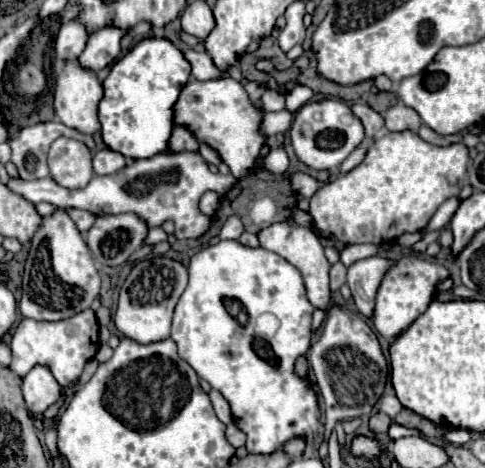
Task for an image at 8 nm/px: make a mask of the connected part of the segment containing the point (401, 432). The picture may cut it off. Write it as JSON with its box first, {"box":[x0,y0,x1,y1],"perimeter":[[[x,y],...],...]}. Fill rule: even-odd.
{"box":[388,424,420,441],"perimeter":[[[391,424],[389,430],[388,430],[388,434],[390,437],[391,441],[394,441],[396,439],[399,439],[401,437],[405,437],[405,436],[420,436],[420,432],[416,429],[408,429],[404,426],[401,426],[399,424]]]}

